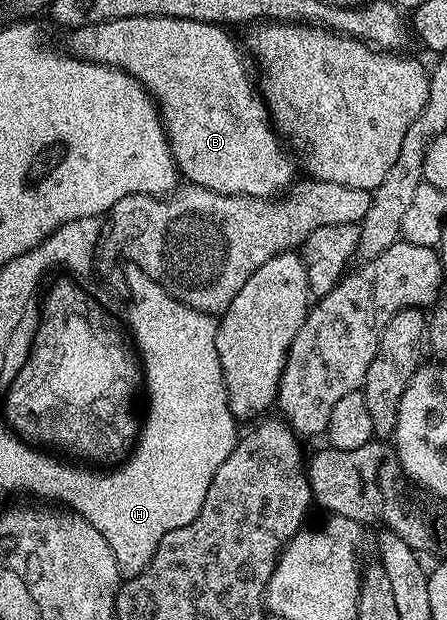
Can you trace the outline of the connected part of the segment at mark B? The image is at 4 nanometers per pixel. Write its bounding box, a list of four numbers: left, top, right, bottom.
[66,17,292,198]

